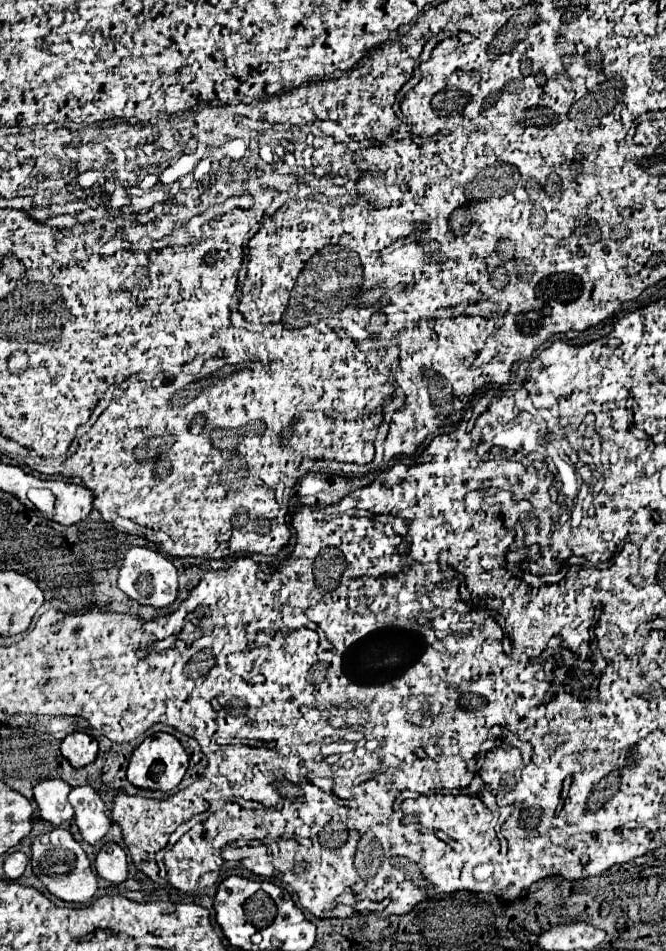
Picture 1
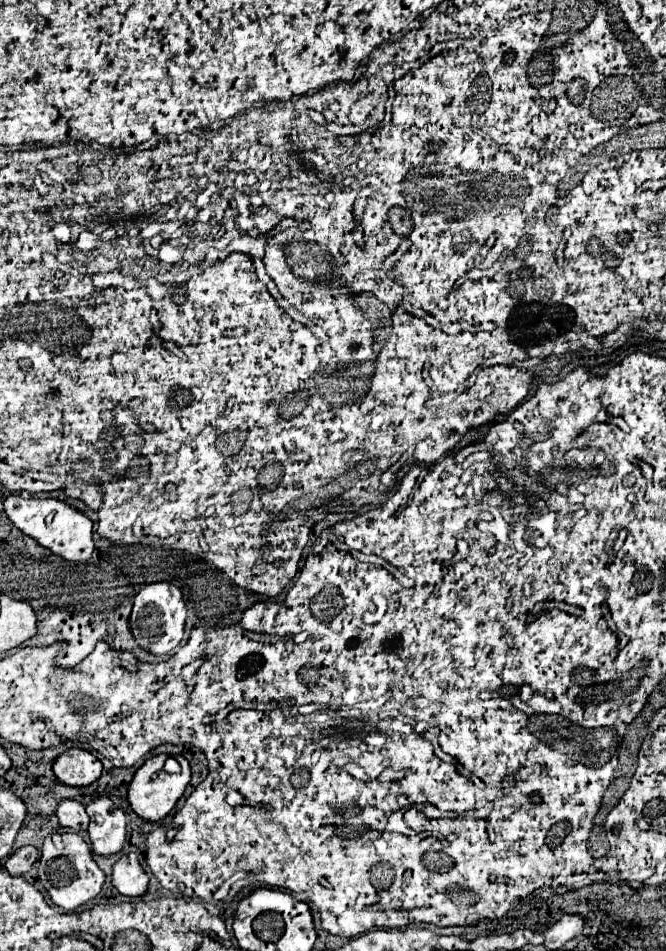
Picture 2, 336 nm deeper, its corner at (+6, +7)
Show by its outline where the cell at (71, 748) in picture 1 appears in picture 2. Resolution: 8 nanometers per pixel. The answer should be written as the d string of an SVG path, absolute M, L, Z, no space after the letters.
M79 748L67 750L53 764L53 772L57 780L61 784L75 786L75 788L93 784L101 776L101 770L103 770L101 762L91 752L85 752Z

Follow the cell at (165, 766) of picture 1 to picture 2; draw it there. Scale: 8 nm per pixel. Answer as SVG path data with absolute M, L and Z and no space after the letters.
M159 754L151 760L147 760L133 776L131 784L129 784L129 804L133 808L133 812L147 820L147 822L159 822L163 818L167 818L171 814L171 810L175 808L177 800L183 796L189 780L191 780L191 770L189 770L189 762L183 758L183 756L175 756L175 760L181 764L181 772L179 774L167 774L167 772L161 772L161 768L165 766L165 760L169 756L165 754Z

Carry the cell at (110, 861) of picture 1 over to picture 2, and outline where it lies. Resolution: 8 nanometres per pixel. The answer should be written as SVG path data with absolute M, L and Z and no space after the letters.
M127 852L119 858L119 862L113 866L113 886L129 896L137 898L147 892L149 876L139 864L139 856L135 852Z

